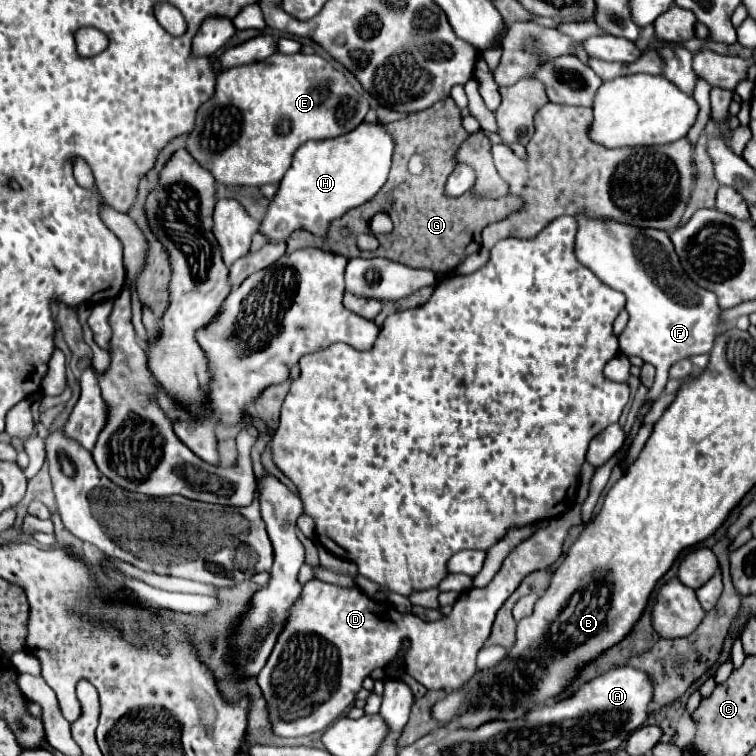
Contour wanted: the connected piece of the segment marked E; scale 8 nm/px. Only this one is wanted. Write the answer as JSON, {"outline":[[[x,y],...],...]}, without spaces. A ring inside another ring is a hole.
{"outline":[[[275,53],[271,55],[267,61],[259,61],[259,63],[251,63],[251,65],[241,65],[241,67],[233,67],[233,69],[225,69],[219,77],[217,77],[217,85],[215,85],[215,97],[211,103],[201,105],[201,109],[197,111],[197,119],[195,119],[195,131],[187,135],[187,151],[207,169],[213,173],[213,177],[217,179],[217,183],[223,185],[267,185],[267,183],[277,183],[283,179],[285,171],[291,167],[291,159],[293,153],[311,139],[329,139],[329,137],[339,137],[345,135],[349,131],[353,131],[357,125],[363,123],[365,115],[369,111],[369,101],[353,89],[353,85],[347,81],[347,77],[337,71],[331,63],[325,63],[323,57],[319,55],[305,55],[305,53],[297,53],[297,55],[283,55],[283,53]],[[307,71],[315,71],[315,77],[309,79]]]}

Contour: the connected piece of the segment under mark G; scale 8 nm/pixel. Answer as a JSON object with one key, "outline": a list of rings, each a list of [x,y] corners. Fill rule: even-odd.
{"outline":[[[451,97],[437,101],[425,111],[411,113],[401,121],[387,123],[385,127],[397,139],[397,151],[393,155],[393,167],[385,187],[381,187],[381,191],[369,203],[363,203],[361,207],[347,211],[341,219],[335,219],[325,237],[317,237],[303,229],[293,231],[287,239],[287,253],[301,247],[319,247],[349,259],[359,257],[363,253],[359,253],[355,245],[357,233],[369,233],[371,217],[375,213],[387,213],[393,219],[393,231],[379,235],[379,249],[375,251],[375,257],[395,259],[415,269],[451,271],[471,253],[473,235],[481,235],[489,223],[503,221],[507,215],[523,207],[523,201],[517,195],[507,195],[501,199],[483,199],[471,191],[459,197],[445,195],[445,181],[457,165],[455,153],[469,137],[461,125],[461,109]],[[343,227],[351,229],[349,237],[341,237],[339,229]]]}

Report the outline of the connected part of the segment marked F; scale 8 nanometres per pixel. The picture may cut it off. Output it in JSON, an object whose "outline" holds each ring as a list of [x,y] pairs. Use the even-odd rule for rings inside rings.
{"outline":[[[577,215],[577,221],[579,221],[577,243],[575,243],[577,259],[585,263],[605,285],[625,293],[629,323],[625,331],[619,335],[619,347],[621,347],[621,353],[625,353],[627,357],[637,355],[647,363],[655,365],[657,375],[655,375],[653,387],[649,389],[647,399],[657,399],[665,389],[665,383],[669,379],[669,369],[673,363],[693,355],[709,353],[717,337],[721,337],[729,329],[727,325],[721,323],[721,307],[717,305],[717,295],[697,287],[687,275],[683,275],[685,271],[681,269],[679,259],[673,251],[673,243],[665,231],[637,229],[637,227],[611,223],[611,221],[591,221],[583,215]]]}

